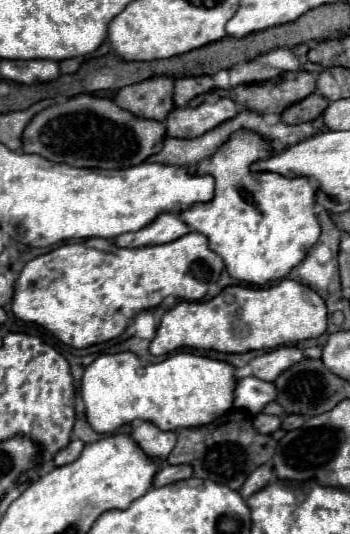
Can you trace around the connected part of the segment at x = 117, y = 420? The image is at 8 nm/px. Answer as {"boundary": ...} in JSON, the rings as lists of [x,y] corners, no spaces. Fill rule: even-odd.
{"boundary":[[[120,352],[120,354],[104,354],[96,358],[82,376],[82,388],[80,396],[86,406],[86,418],[88,424],[100,432],[108,434],[118,430],[124,424],[130,424],[134,420],[146,420],[154,422],[160,430],[178,430],[178,428],[196,428],[196,426],[206,426],[214,422],[218,416],[226,414],[232,408],[234,400],[234,388],[236,388],[236,374],[234,366],[208,358],[208,356],[198,356],[192,352],[178,352],[162,362],[142,366],[138,356],[132,352]]]}

